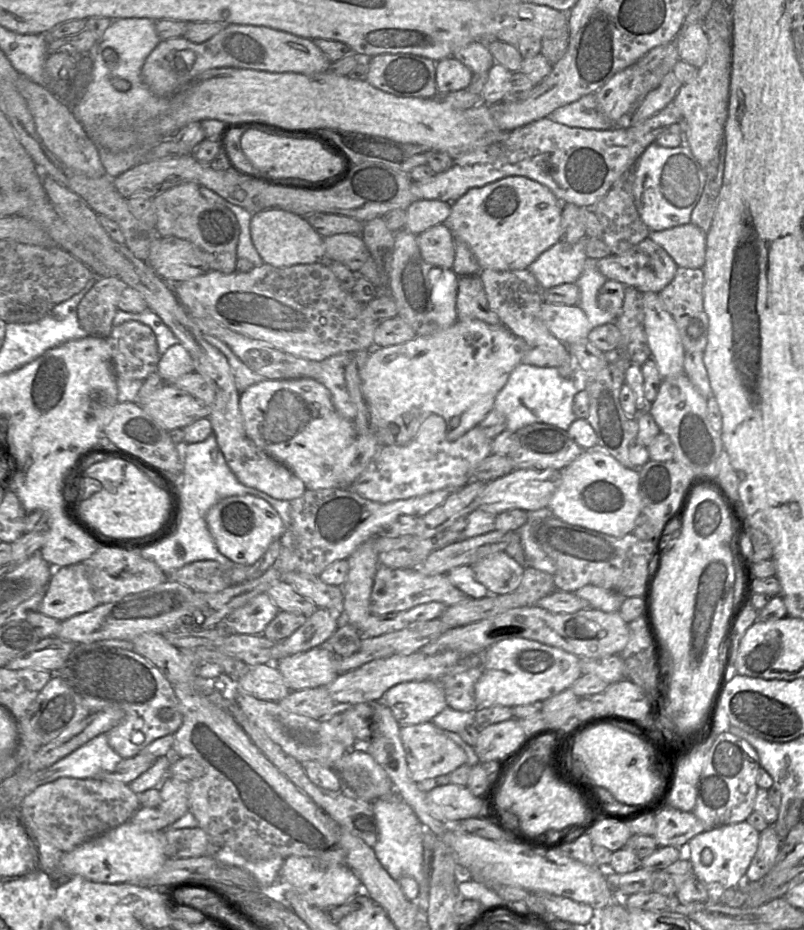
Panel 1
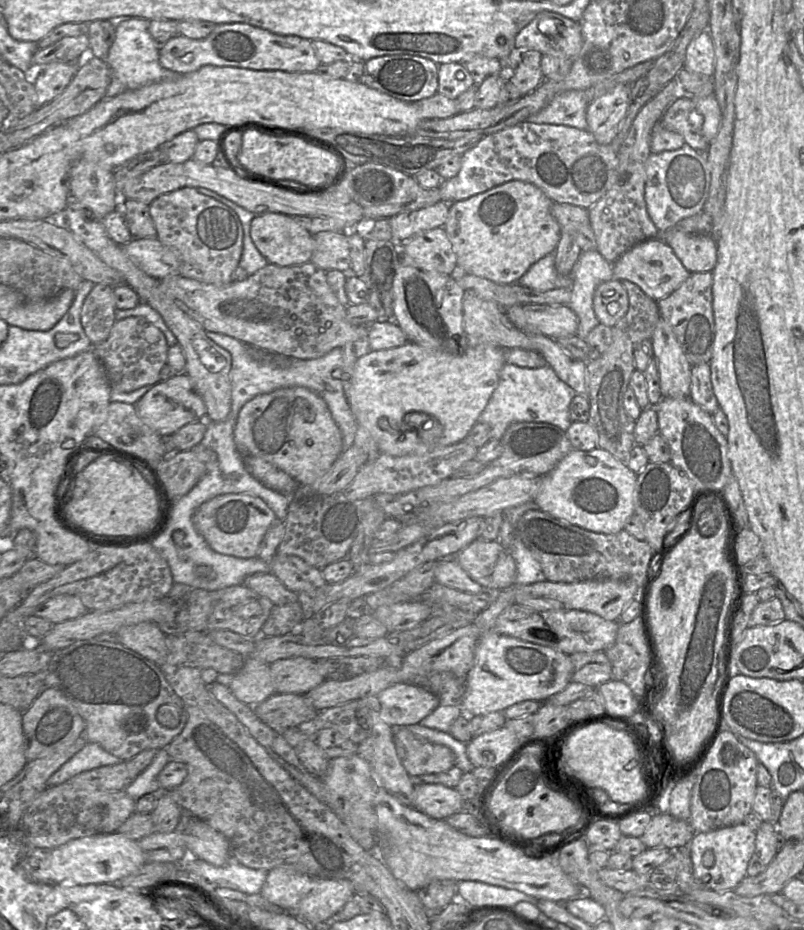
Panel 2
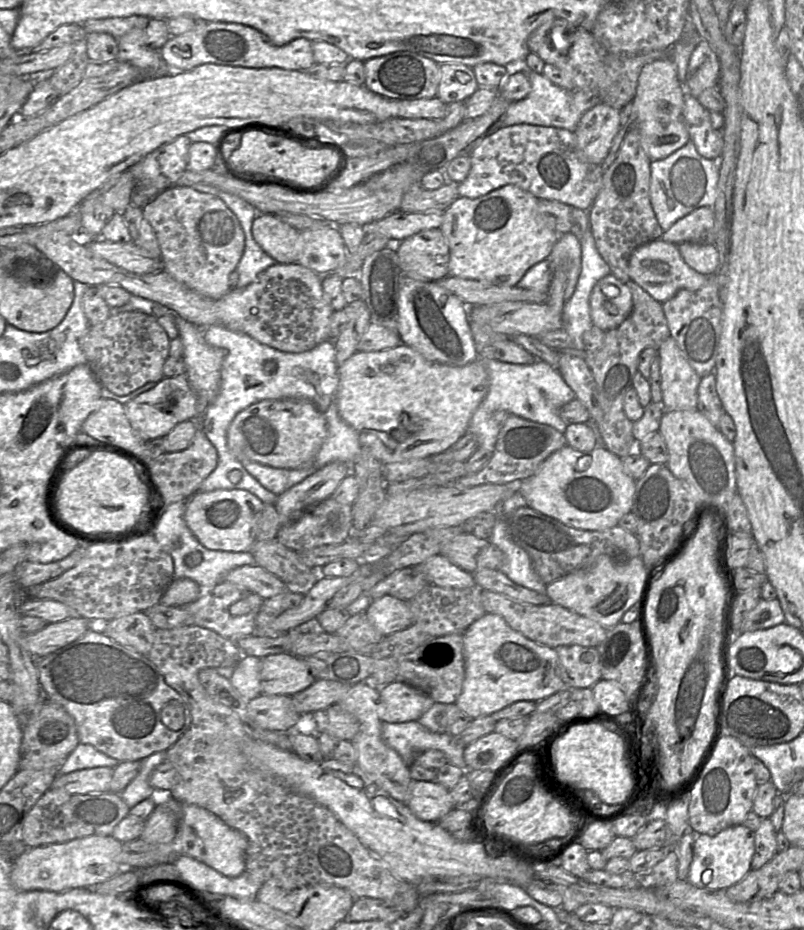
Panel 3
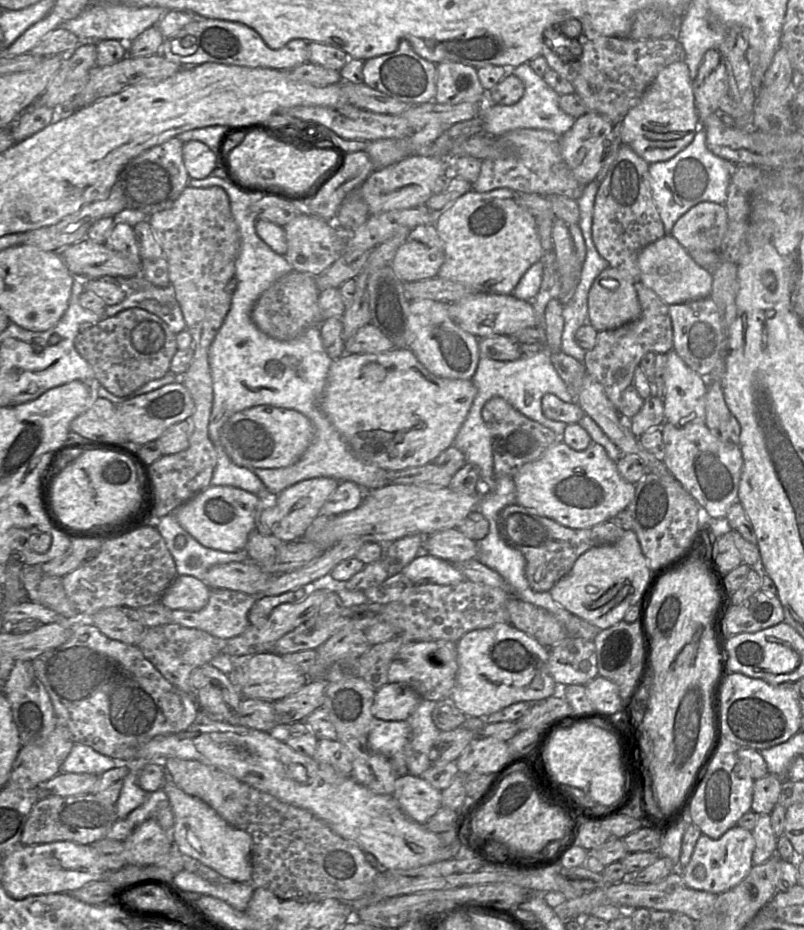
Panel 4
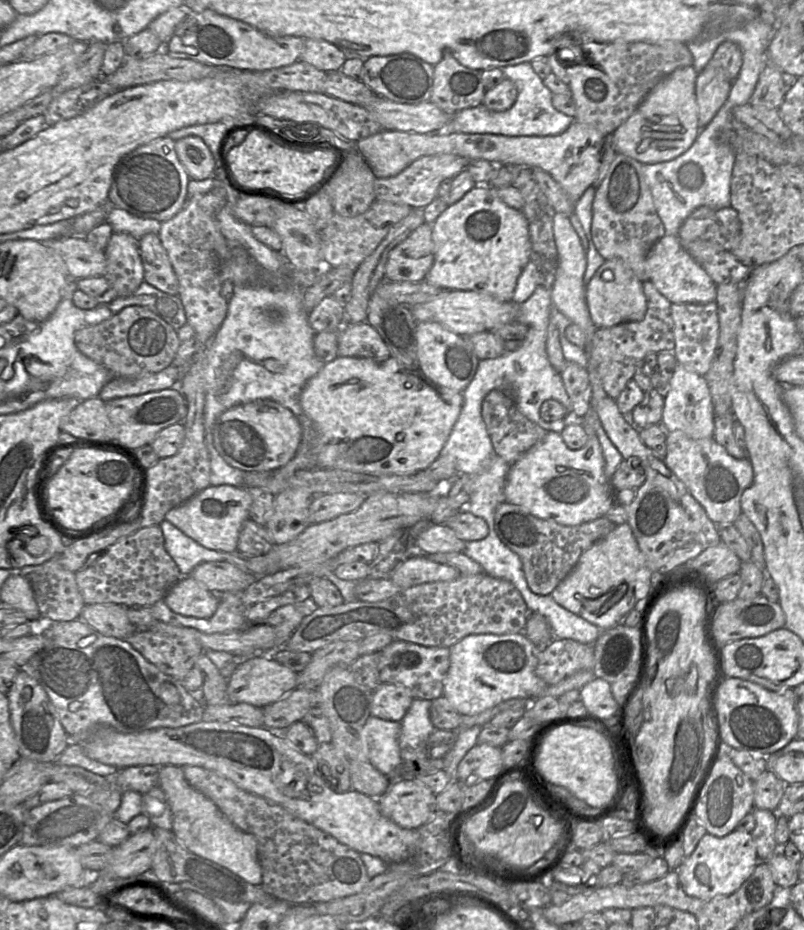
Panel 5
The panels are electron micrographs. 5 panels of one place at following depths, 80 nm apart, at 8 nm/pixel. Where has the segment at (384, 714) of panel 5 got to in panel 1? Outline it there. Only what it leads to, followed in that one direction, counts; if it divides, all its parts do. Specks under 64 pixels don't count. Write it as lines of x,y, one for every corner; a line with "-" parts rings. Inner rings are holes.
409,681
391,687
383,696
382,702
391,710
391,713
400,726
417,725
431,722
448,705
444,691
437,681

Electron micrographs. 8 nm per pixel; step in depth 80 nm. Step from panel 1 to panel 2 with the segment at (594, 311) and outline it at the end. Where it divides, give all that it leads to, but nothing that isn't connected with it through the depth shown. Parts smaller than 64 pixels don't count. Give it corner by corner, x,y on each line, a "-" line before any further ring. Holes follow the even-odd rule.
597,249
582,251
571,271
572,291
568,306
578,317
576,335
585,339
586,335
599,324
593,310
593,295
597,286
614,279
612,263
608,262

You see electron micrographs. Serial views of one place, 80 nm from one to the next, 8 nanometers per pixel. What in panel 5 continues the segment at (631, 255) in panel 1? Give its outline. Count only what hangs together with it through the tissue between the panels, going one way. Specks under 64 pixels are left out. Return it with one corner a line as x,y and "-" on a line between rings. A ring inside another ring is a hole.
664,235
650,249
646,258
646,269
657,290
672,303
705,304
716,300
716,284
684,249
678,236

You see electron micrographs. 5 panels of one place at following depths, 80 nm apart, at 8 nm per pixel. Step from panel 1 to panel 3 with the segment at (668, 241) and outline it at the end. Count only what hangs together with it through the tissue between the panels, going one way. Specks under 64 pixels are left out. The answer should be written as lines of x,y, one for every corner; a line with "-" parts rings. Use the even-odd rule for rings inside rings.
686,242
678,244
684,261
700,274
711,276
719,270
720,254
712,243

